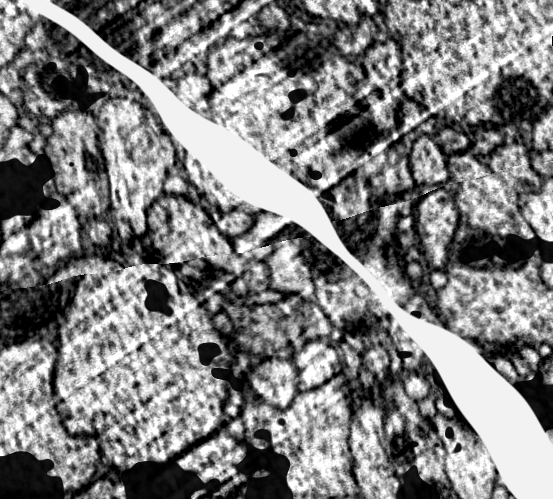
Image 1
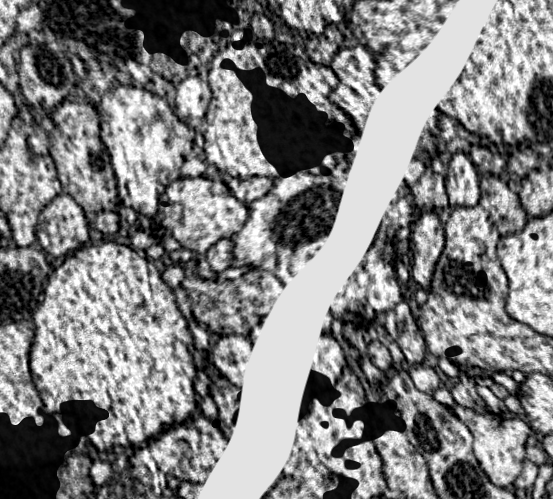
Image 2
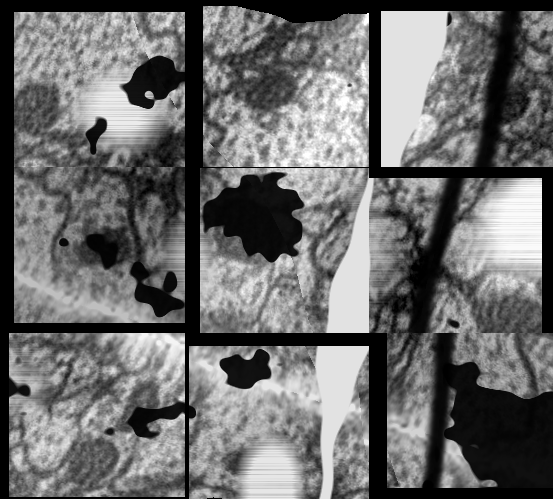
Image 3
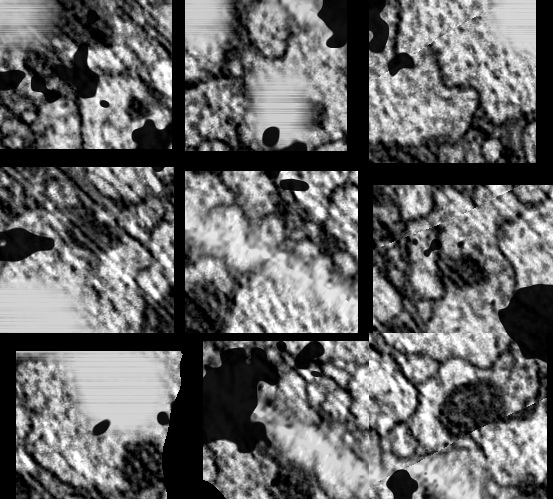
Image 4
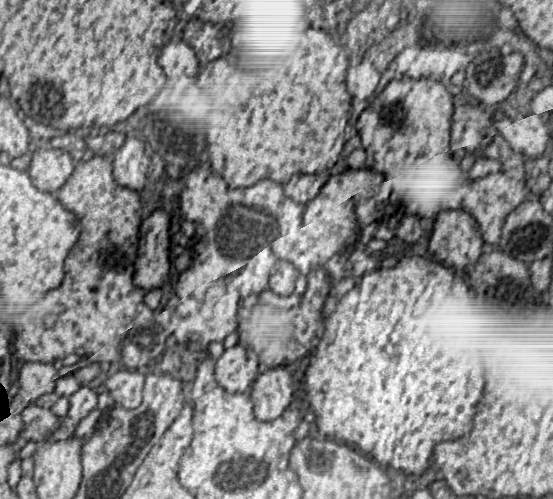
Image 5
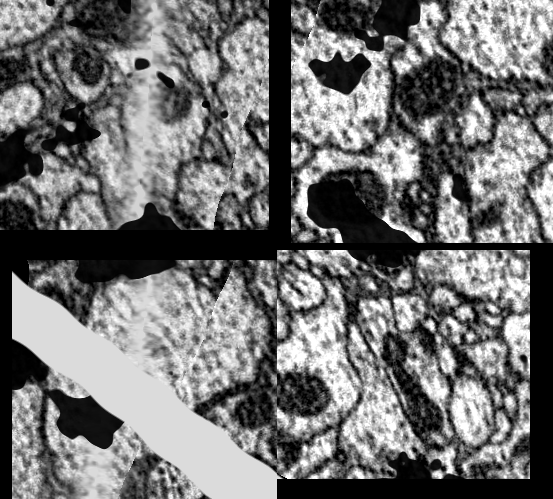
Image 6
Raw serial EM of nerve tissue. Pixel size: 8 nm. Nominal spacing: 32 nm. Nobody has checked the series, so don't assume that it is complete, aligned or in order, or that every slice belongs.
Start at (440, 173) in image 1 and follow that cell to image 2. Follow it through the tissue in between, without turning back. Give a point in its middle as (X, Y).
(462, 188)

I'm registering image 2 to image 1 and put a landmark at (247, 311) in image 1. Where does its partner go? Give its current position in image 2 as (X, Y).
(205, 288)

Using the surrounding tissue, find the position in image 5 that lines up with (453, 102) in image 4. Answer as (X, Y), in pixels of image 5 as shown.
(460, 452)

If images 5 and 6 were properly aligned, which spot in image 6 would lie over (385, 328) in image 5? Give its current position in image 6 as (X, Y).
(170, 322)

